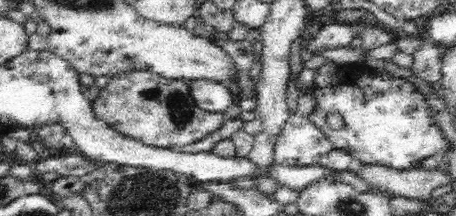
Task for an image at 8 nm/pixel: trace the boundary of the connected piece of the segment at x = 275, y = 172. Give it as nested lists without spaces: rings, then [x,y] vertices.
[[[276,163],[269,176],[279,179],[281,186],[303,190],[310,182],[327,179],[331,174],[335,174],[334,170],[327,170],[319,164],[297,168],[296,166],[281,166]]]

